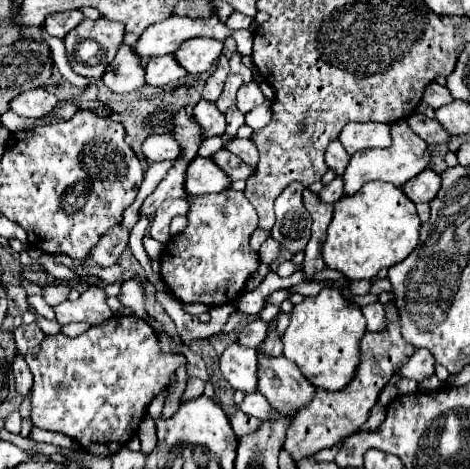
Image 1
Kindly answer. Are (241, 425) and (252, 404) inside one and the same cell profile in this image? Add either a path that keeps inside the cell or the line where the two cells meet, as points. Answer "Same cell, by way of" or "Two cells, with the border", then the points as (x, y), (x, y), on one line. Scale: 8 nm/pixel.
Two cells, with the border (239, 408), (244, 413), (247, 413), (252, 417), (256, 417), (260, 420), (260, 422)

